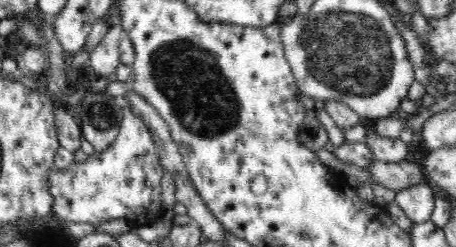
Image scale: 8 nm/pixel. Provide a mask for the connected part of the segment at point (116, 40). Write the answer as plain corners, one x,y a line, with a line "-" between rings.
120,25
110,26
110,30
103,36
103,40
90,54
89,65
98,77
108,77
116,72
120,66
120,42
124,30

